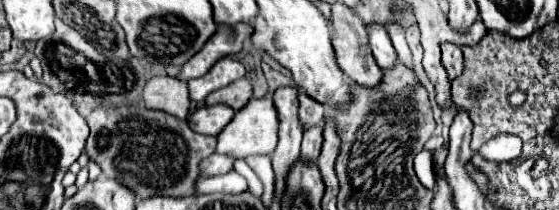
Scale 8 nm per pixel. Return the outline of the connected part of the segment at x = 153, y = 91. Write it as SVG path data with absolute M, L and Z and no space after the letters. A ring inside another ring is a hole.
M153 76L143 90L147 108L163 110L175 118L185 120L189 114L189 90L187 84L171 76Z

